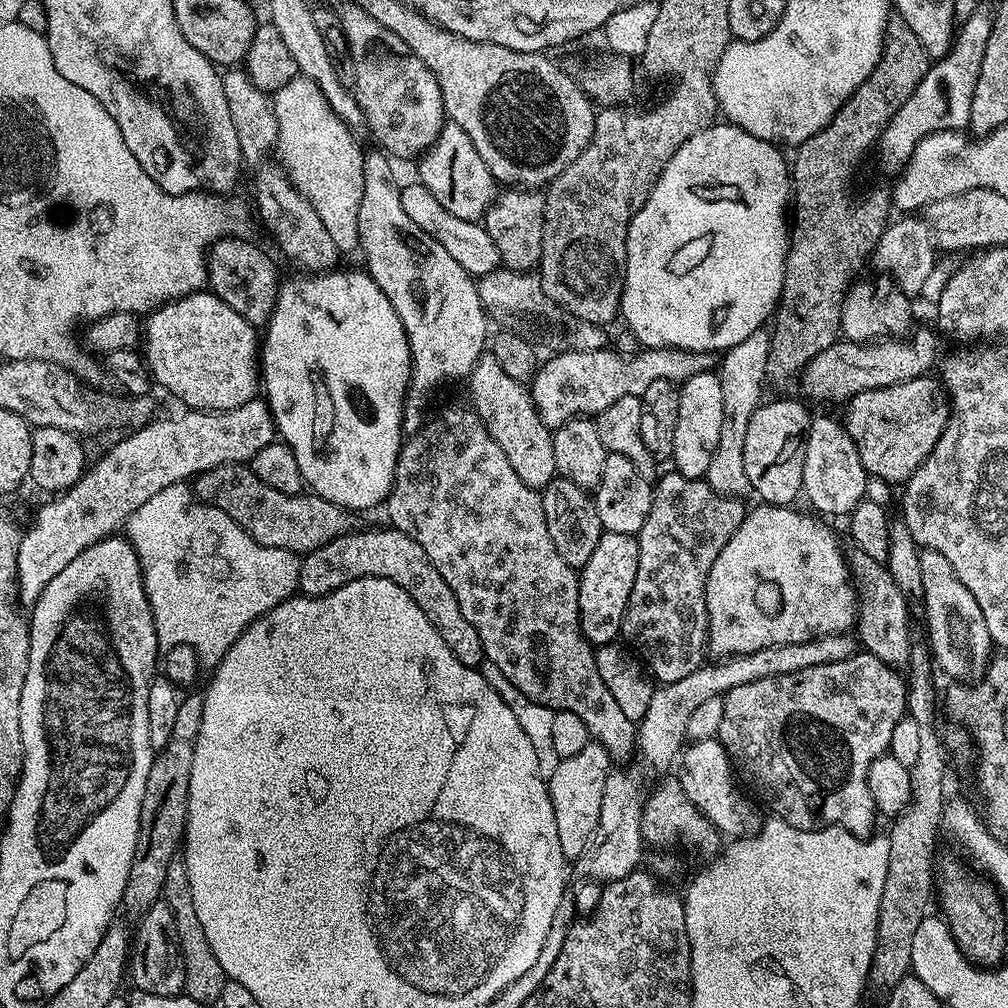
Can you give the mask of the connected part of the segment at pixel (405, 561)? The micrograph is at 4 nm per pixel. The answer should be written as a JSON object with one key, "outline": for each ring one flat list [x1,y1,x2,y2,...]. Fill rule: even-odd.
{"outline":[[391,526,372,528,369,532,357,530,347,532,345,536,326,542,318,550,307,553,300,561,299,591,306,596,325,596,338,590,346,581,356,580,359,576,377,576,390,578,390,582,398,582,414,602,418,602,422,614,430,618,434,630,442,634,442,642,450,646,454,658,466,666,476,668,485,659,482,638,478,638,478,630,466,622,462,610,458,606,458,598,454,598,454,590,446,586,446,578,434,570,430,558,406,534]]}

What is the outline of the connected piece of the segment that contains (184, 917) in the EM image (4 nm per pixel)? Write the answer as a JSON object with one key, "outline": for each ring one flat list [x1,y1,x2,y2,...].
{"outline":[[174,858,170,862,170,870,166,870,162,899,170,906,178,930,180,953,184,959,183,995,194,998,201,1006,215,1005,222,994,226,977,218,958,214,958,214,950,210,950,210,942,206,942,206,934,202,930,202,922,198,922,198,914,194,914,194,898,183,859]]}

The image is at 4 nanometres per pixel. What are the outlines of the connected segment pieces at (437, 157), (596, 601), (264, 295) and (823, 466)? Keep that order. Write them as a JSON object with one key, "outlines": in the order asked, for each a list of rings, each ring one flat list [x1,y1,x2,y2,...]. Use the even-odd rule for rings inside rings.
{"outlines":[[[445,123,436,141,419,157,418,163,419,183,424,184,426,190,438,198,438,203,446,206,446,210,450,210,450,214,455,214,457,218,479,221,498,195,498,182,490,174,486,162,482,162,482,154,474,150,474,142,470,142,462,126]],[[601,531,594,554,590,554,578,575,578,614,582,634,593,646,611,644,621,635,626,606,630,602,630,590,634,590,634,577,638,575,637,537]],[[233,234,216,240,208,249,207,287,230,310,238,310,246,322,254,326,267,325,270,314,276,305,276,296,280,293,282,276,276,273,276,264,256,244,243,240,243,235]],[[820,416,808,425,808,437,804,439,803,495,817,508,821,517,847,517,869,495,870,477,858,458,858,446,850,438,848,429,839,419]]]}

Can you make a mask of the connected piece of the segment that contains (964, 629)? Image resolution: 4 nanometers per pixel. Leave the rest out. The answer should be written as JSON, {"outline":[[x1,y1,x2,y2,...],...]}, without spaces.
{"outline":[[923,549,920,553,922,562,922,590,924,598,924,620,928,623,926,642,937,669,940,668,952,679,952,682,975,682,984,675,988,661,994,655,994,645,990,630,986,630,986,618,982,618,982,609,974,602,974,594,962,586,954,574,954,566,946,562,938,550]]}

